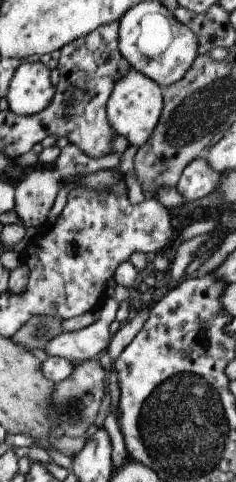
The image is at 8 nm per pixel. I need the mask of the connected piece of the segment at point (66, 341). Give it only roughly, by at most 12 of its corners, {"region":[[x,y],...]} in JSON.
{"region":[[107,295],[96,322],[49,340],[43,352],[73,365],[99,358],[117,302]]}

